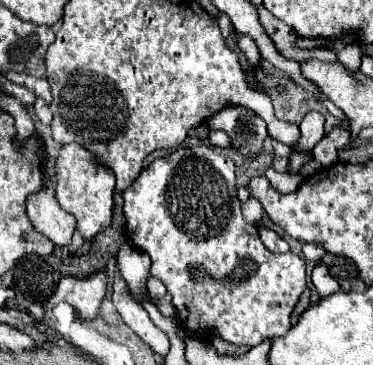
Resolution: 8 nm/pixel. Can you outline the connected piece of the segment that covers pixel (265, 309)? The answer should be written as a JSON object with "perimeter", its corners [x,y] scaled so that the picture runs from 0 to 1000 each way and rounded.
{"perimeter":[[[520,397],[520,403],[488,403],[466,419],[456,419],[450,430],[434,430],[434,436],[418,436],[397,463],[386,463],[370,490],[359,496],[354,512],[343,512],[327,540],[332,540],[332,600],[338,600],[338,649],[343,649],[343,666],[354,677],[365,677],[370,688],[386,688],[402,699],[408,710],[408,753],[424,759],[450,803],[461,808],[461,830],[472,836],[477,847],[477,874],[483,874],[483,890],[504,907],[504,912],[520,912],[520,918],[536,918],[547,923],[552,907],[584,907],[595,918],[595,929],[627,940],[627,945],[692,945],[702,940],[708,929],[729,929],[729,923],[751,923],[761,918],[772,901],[777,901],[777,858],[799,825],[799,814],[810,808],[810,797],[820,792],[820,737],[815,737],[815,715],[810,704],[788,699],[788,693],[756,693],[756,699],[740,699],[740,693],[724,693],[702,660],[697,660],[697,638],[692,638],[692,622],[686,616],[670,616],[654,605],[649,595],[649,578],[643,578],[643,545],[633,534],[633,490],[627,490],[627,441],[606,425],[595,425],[590,414],[558,403],[558,397]]]}

